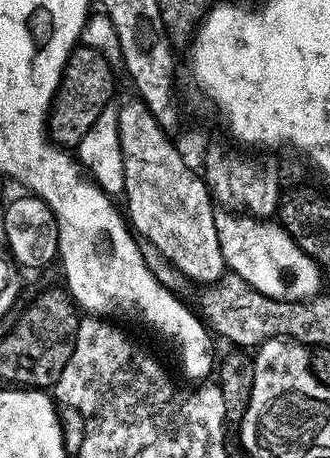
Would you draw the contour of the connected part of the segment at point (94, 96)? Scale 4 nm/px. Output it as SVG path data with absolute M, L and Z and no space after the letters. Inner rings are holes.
M75 47L70 55L62 86L52 105L52 136L63 146L77 146L114 96L114 72L105 54L98 48L82 47Z

